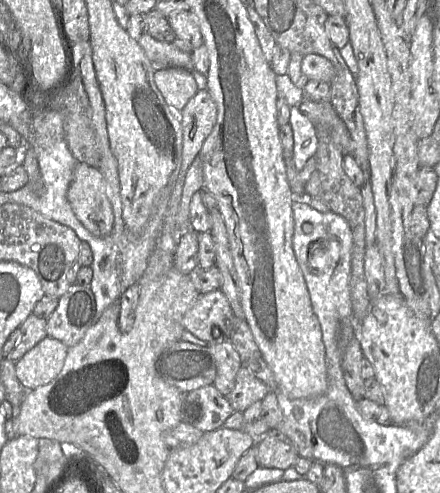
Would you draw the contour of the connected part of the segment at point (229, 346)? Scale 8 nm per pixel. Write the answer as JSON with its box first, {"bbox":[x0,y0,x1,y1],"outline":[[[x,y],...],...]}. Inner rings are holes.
{"bbox":[207,339,242,396],"outline":[[[231,339],[207,344],[215,359],[216,376],[213,385],[223,395],[227,396],[233,389],[235,377],[242,366],[239,353]]]}

